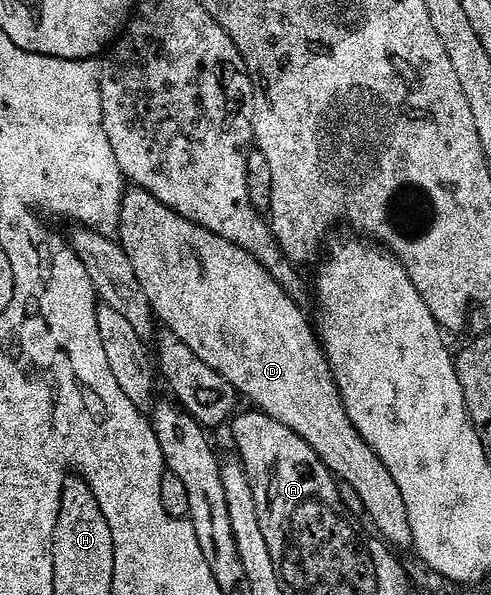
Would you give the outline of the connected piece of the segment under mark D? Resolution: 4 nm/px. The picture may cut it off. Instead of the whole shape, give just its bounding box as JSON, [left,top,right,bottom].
[117,187,414,550]

